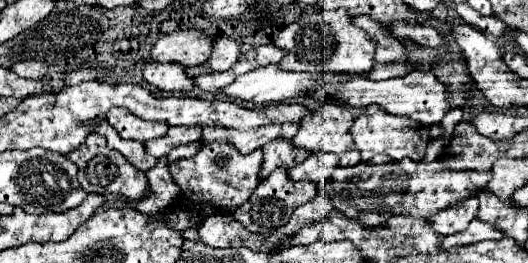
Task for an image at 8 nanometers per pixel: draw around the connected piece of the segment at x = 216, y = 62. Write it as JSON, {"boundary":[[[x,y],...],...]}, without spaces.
{"boundary":[[[221,37],[213,43],[213,53],[211,57],[199,65],[199,67],[191,67],[187,69],[187,75],[189,77],[195,77],[195,75],[203,75],[203,73],[215,73],[215,71],[227,71],[235,65],[239,57],[239,45],[233,41],[233,39],[227,39],[227,37]]]}

